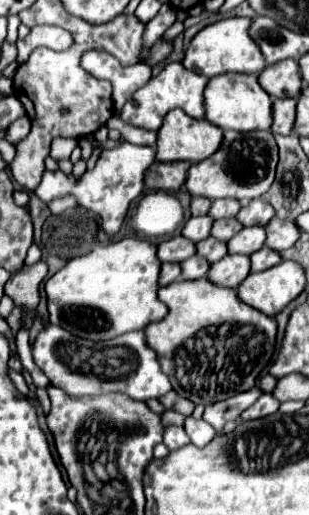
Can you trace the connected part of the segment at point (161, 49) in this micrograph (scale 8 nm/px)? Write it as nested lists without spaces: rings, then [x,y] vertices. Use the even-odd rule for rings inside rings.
[[[159,39],[159,41],[155,43],[155,47],[151,49],[151,59],[147,59],[147,63],[157,65],[159,61],[163,61],[163,59],[167,59],[167,57],[169,57],[171,49],[173,49],[173,45],[171,45],[171,43],[167,43],[167,41]]]

